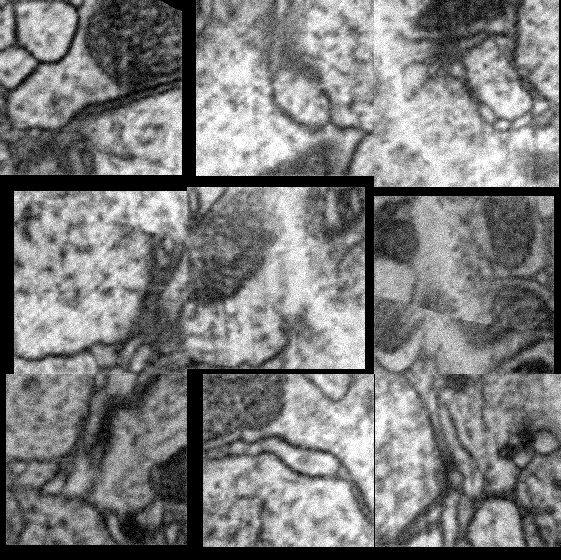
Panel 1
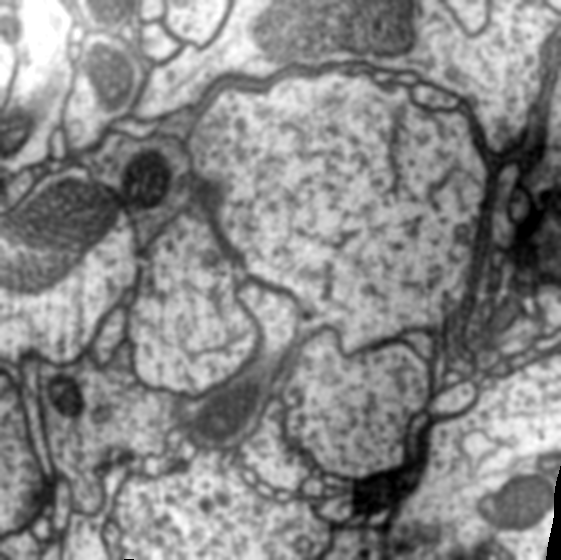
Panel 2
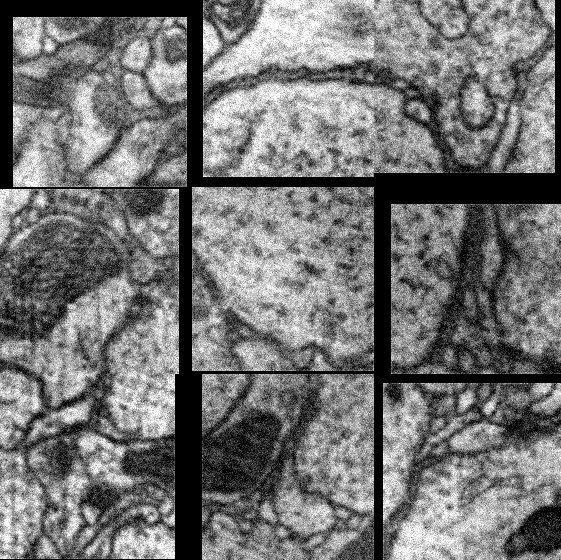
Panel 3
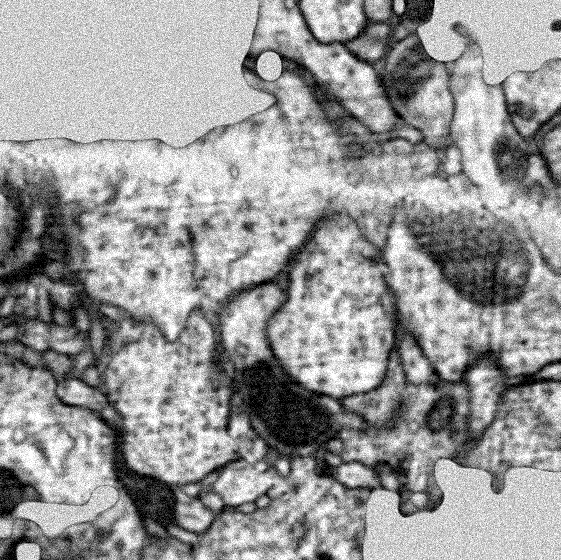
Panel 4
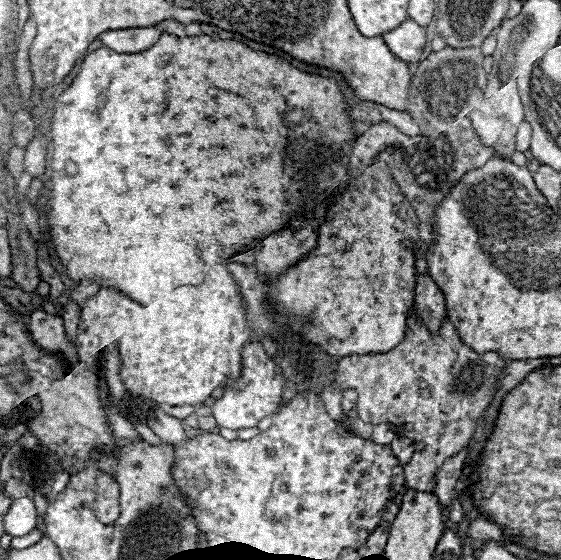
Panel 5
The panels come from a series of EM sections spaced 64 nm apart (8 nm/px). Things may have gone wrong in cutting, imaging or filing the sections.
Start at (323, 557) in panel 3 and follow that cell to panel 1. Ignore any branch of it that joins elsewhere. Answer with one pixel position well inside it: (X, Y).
(35, 475)

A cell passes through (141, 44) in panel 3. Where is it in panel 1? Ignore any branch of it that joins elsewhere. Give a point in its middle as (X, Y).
(2, 29)

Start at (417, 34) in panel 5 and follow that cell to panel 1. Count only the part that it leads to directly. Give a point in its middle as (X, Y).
(12, 66)

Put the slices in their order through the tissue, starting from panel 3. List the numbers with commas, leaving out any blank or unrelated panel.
3, 4, 2, 5, 1

